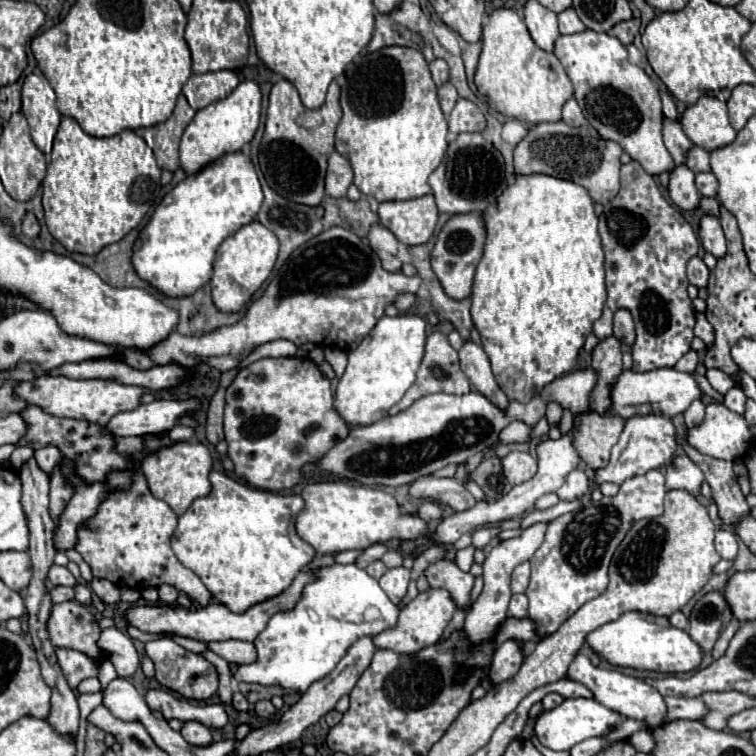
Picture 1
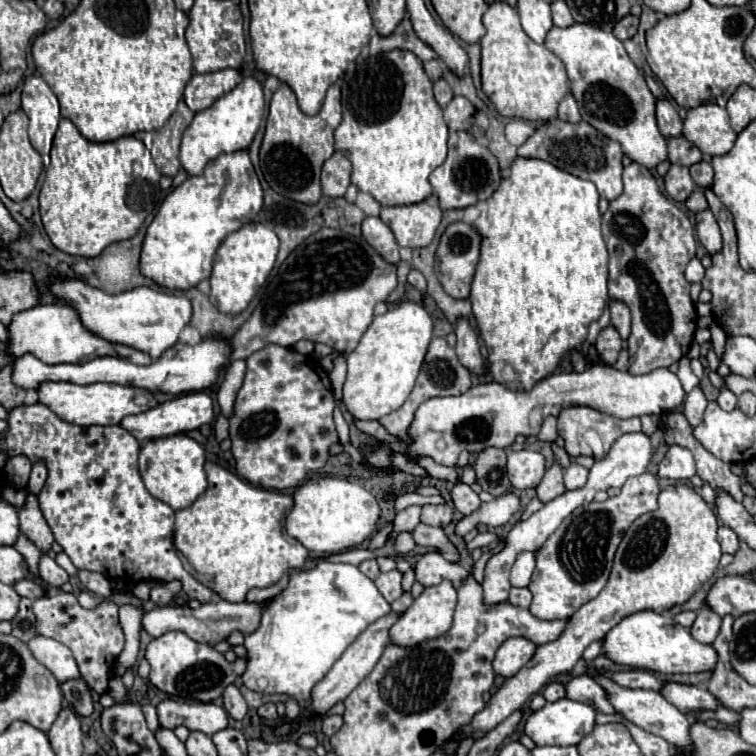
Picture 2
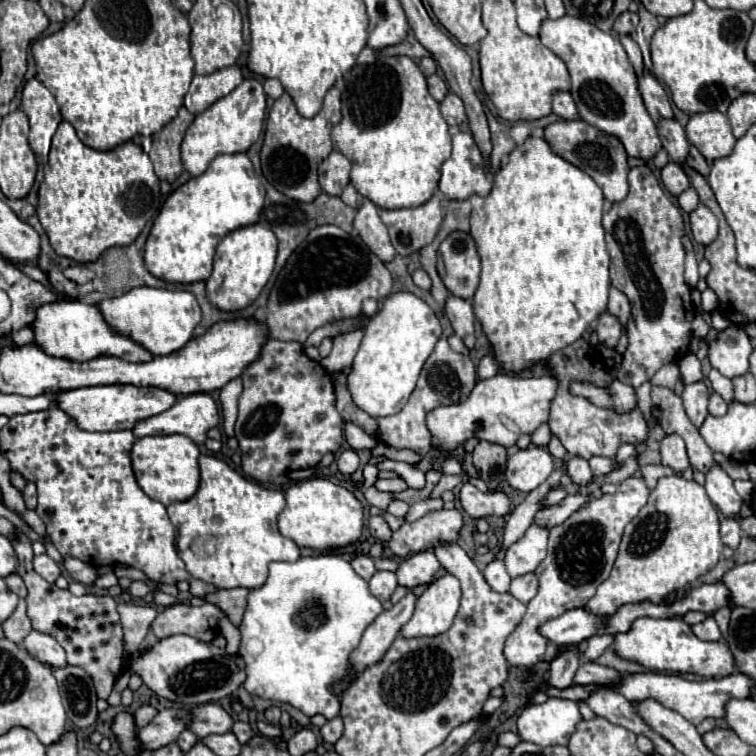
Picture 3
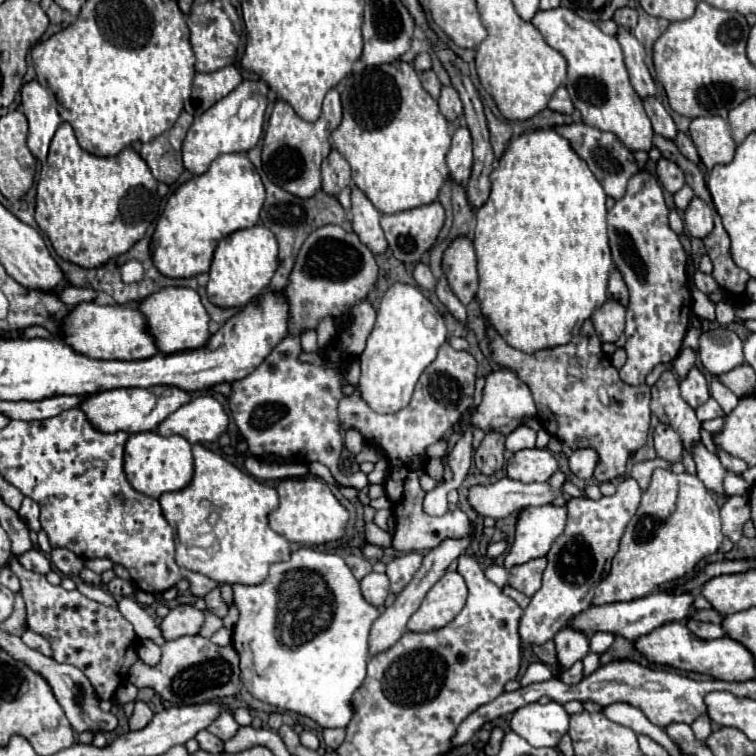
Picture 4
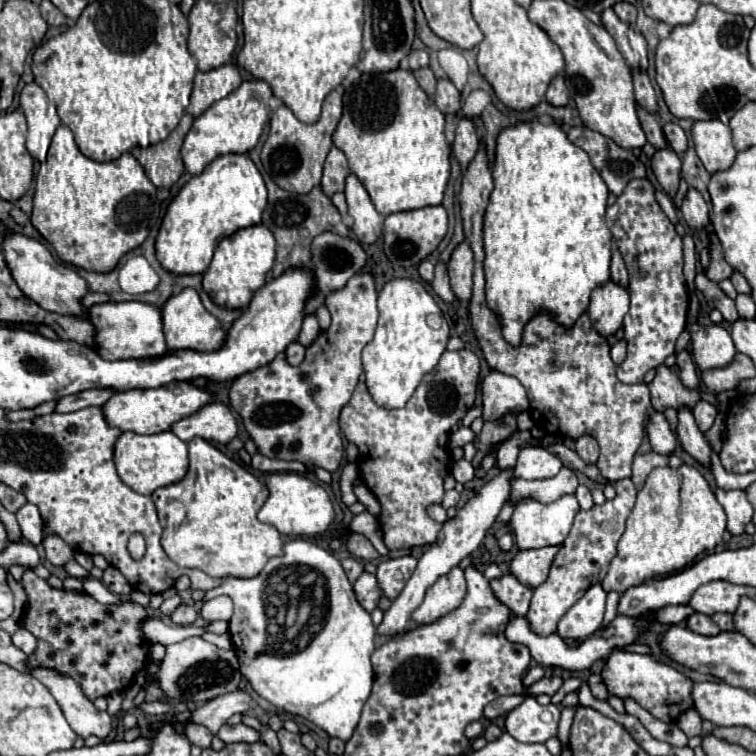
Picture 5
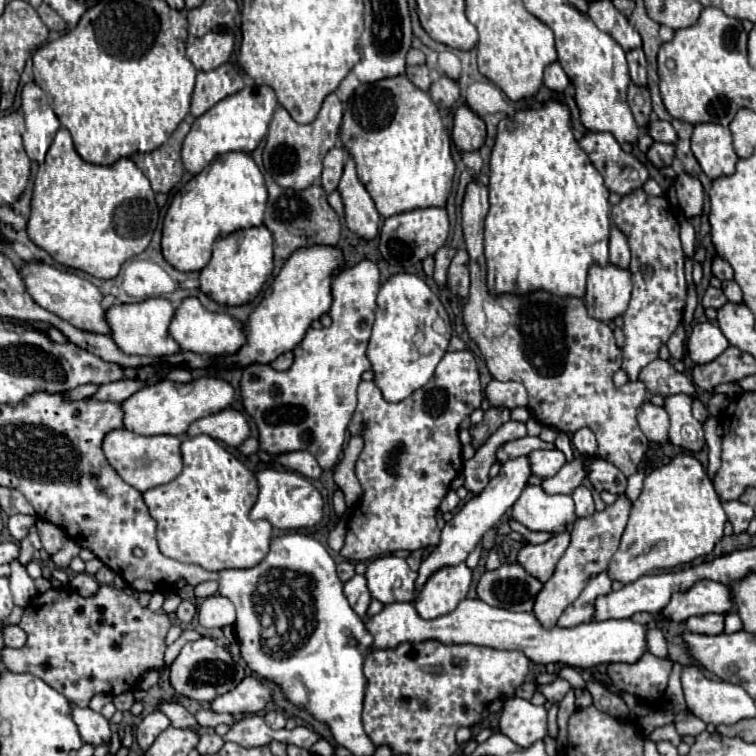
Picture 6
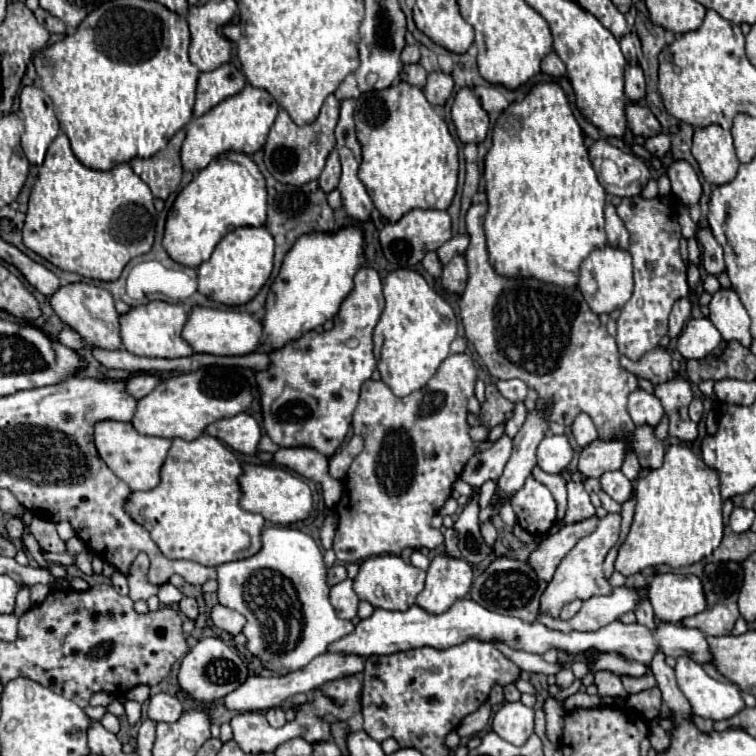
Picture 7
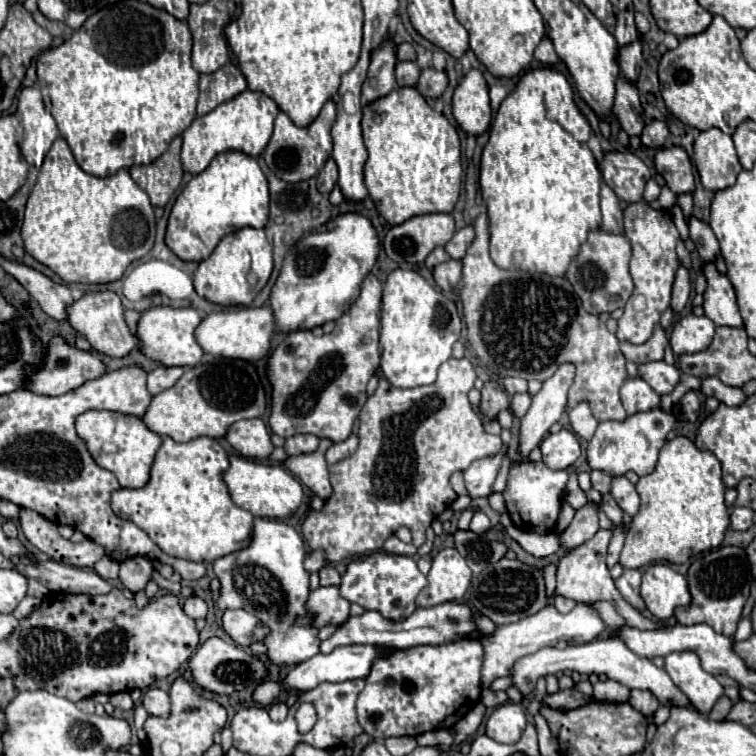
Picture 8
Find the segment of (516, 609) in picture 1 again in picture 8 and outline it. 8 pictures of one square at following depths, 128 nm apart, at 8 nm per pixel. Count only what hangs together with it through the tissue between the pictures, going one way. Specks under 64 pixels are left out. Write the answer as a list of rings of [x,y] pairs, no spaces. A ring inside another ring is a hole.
[[[586,504],[584,508],[580,508],[576,512],[570,526],[562,532],[560,546],[564,550],[572,550],[572,548],[584,544],[586,540],[590,540],[596,534],[596,530],[598,530],[598,514],[596,514],[594,506]],[[550,564],[542,570],[544,574],[544,580],[546,580],[546,590],[548,590],[548,600],[550,596],[554,594],[554,588],[556,588],[556,564]]]

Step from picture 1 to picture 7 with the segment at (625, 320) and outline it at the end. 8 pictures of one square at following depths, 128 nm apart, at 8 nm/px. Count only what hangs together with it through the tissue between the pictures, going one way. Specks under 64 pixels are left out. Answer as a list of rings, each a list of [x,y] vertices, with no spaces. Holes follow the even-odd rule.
[[[608,202],[606,210],[606,234],[608,234],[608,244],[620,250],[628,250],[628,230],[624,226],[624,222],[620,220],[620,216],[616,214],[616,208]]]

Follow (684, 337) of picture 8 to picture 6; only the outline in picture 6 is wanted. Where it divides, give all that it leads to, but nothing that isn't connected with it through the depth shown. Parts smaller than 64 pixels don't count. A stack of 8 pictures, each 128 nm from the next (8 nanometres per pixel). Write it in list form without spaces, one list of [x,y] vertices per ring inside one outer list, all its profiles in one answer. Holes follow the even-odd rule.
[[[704,322],[692,328],[692,334],[688,338],[688,356],[692,358],[694,364],[706,364],[718,358],[726,348],[730,346],[728,338],[722,334],[722,330],[712,324]]]

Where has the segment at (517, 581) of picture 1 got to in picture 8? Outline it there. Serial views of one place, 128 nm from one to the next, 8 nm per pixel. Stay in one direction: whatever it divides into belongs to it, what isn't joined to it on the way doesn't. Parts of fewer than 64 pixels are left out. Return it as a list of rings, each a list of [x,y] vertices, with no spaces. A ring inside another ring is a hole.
[[[520,460],[518,464],[512,464],[510,476],[508,476],[508,486],[502,494],[506,498],[506,508],[508,508],[508,514],[514,522],[514,526],[518,526],[526,532],[538,532],[538,534],[554,532],[560,504],[564,500],[566,482],[568,482],[566,470],[550,470],[548,466],[544,466],[544,462]]]

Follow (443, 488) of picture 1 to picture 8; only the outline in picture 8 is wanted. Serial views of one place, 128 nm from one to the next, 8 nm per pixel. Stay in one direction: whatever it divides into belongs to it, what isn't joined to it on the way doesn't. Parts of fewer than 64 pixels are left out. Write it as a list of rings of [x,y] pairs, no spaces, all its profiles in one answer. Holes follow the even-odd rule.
[[[660,408],[628,416],[624,422],[600,422],[594,438],[588,442],[588,466],[610,476],[620,476],[628,470],[634,470],[638,476],[650,474],[656,466],[658,452],[666,442],[666,434],[672,430],[674,422],[676,418],[662,412]]]

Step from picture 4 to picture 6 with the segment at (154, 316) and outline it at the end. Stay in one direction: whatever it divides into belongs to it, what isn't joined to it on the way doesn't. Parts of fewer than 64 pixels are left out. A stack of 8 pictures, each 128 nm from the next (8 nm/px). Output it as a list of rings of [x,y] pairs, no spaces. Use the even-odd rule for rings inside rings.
[[[188,296],[182,300],[182,304],[176,308],[174,318],[170,322],[170,336],[178,342],[180,350],[194,352],[194,354],[206,354],[206,356],[224,356],[234,354],[240,350],[240,346],[246,342],[244,328],[228,314],[216,314],[208,312],[198,298]]]

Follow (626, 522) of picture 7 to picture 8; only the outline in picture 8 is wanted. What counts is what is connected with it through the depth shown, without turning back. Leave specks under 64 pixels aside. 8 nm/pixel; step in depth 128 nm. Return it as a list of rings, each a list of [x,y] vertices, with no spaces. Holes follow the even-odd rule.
[[[620,524],[614,528],[614,536],[612,536],[612,542],[608,546],[608,556],[606,556],[606,564],[608,568],[612,568],[616,562],[618,562],[618,556],[620,556],[620,550],[624,546],[624,538],[626,538],[626,528]]]

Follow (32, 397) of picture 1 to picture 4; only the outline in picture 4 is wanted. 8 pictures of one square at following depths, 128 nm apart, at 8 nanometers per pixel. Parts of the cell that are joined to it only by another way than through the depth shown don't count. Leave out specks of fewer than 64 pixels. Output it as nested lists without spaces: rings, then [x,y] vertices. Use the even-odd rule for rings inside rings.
[[[152,386],[152,388],[116,388],[116,390],[104,390],[98,394],[90,394],[84,396],[86,402],[82,402],[82,406],[78,406],[88,422],[102,432],[128,432],[128,434],[136,434],[136,432],[146,432],[146,430],[154,430],[168,414],[172,414],[174,410],[178,410],[182,404],[186,404],[190,400],[190,396],[174,386]]]

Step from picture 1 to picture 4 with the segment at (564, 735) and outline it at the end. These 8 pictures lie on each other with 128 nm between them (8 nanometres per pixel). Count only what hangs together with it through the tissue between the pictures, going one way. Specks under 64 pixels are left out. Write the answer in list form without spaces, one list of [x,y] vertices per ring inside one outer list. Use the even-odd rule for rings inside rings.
[[[548,702],[548,704],[528,704],[520,710],[514,712],[512,720],[510,720],[510,726],[516,734],[520,734],[528,744],[532,746],[558,746],[560,738],[568,732],[568,720],[570,720],[570,714],[564,710],[562,704],[558,702]]]

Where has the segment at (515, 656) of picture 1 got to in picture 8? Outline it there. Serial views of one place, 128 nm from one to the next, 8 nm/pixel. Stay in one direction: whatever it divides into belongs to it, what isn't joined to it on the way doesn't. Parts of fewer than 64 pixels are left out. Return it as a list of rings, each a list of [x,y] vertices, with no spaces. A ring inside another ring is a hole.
[[[600,528],[590,540],[586,540],[584,544],[580,544],[578,548],[570,550],[558,564],[558,584],[554,590],[554,596],[564,596],[564,598],[572,598],[576,602],[600,602],[606,600],[610,604],[616,606],[616,610],[626,618],[626,624],[632,628],[640,628],[640,630],[652,630],[652,628],[660,628],[660,622],[652,622],[650,618],[642,616],[638,610],[634,610],[618,592],[618,588],[614,586],[614,580],[610,578],[610,572],[606,568],[606,548],[610,544],[612,538],[612,528],[604,530]]]

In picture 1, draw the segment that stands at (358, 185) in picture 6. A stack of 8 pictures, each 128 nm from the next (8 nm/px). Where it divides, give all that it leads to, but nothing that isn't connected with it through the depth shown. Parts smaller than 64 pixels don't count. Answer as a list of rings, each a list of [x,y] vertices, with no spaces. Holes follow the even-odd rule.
[[[380,224],[372,226],[370,234],[368,234],[368,242],[388,272],[400,272],[402,262],[396,256],[398,254],[398,240],[388,228],[384,228]]]

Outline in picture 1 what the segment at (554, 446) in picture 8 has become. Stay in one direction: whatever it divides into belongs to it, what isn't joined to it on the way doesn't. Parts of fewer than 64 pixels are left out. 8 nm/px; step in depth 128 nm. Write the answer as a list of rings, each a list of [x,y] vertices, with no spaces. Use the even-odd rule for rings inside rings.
[[[508,452],[502,458],[502,470],[510,484],[522,484],[536,474],[536,458],[528,452]]]

